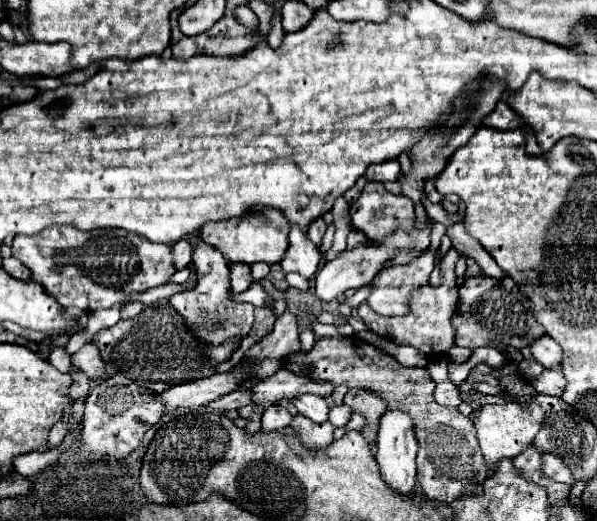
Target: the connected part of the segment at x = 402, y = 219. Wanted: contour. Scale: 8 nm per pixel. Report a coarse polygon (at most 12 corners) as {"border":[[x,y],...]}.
{"border":[[367,183],[351,205],[353,227],[371,241],[411,231],[413,203]]}

